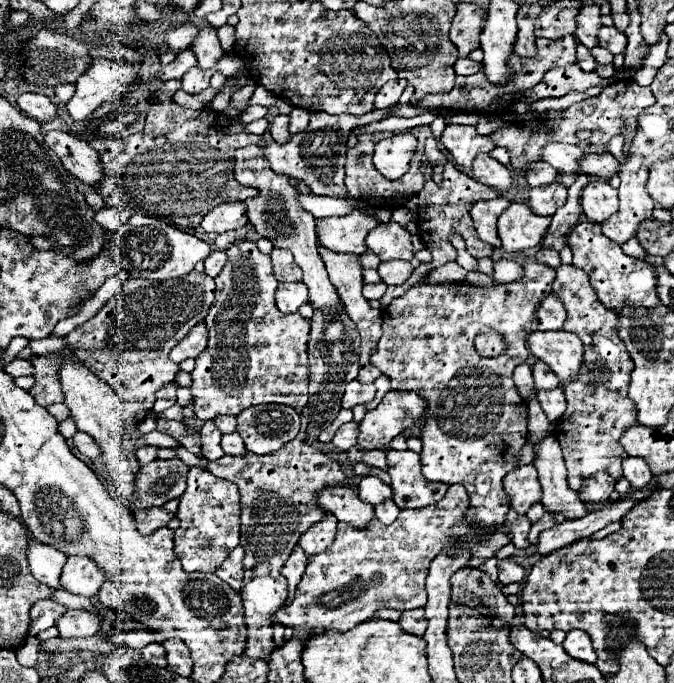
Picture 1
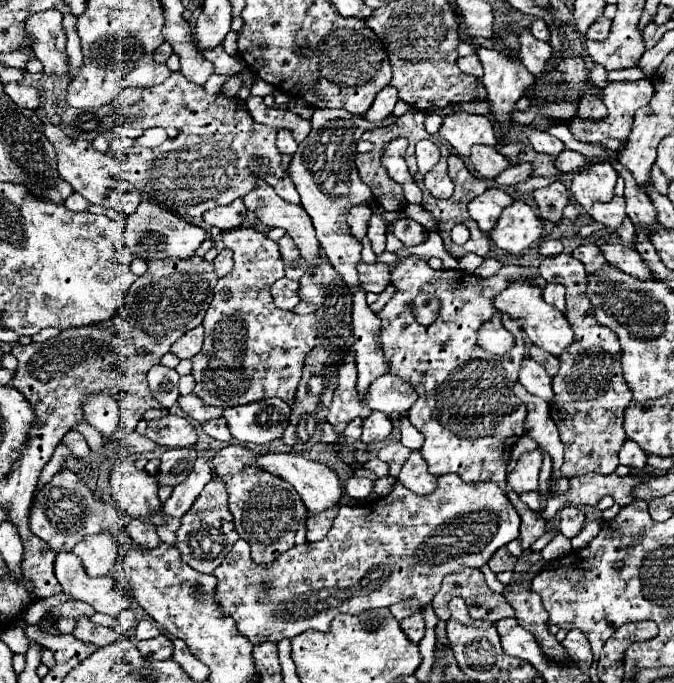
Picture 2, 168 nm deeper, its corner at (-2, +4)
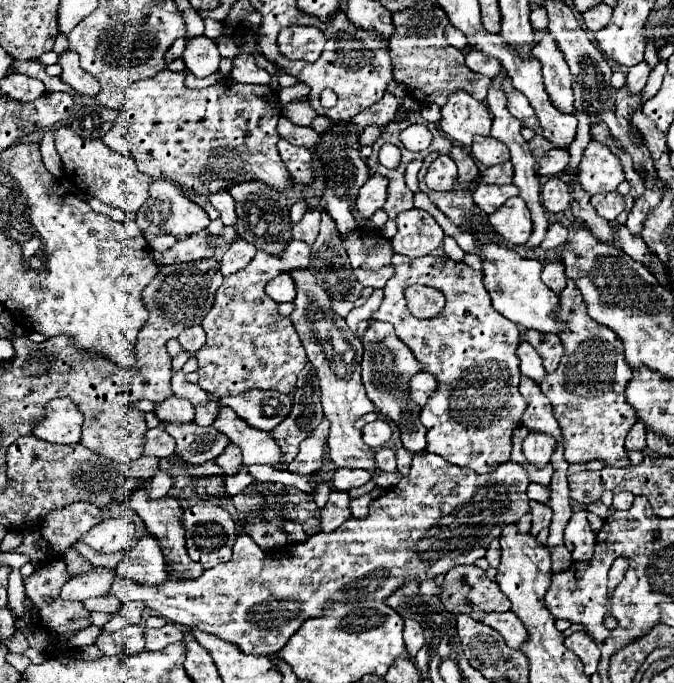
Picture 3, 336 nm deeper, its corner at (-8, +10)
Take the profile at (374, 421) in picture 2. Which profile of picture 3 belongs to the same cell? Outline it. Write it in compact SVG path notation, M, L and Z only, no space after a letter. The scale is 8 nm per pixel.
M375 420L363 428L363 442L371 448L383 446L391 438L391 426L387 420Z

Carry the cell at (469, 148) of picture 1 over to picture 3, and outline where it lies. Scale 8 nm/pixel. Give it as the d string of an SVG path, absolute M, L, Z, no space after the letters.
M465 90L451 94L449 102L441 108L441 130L461 146L471 146L473 136L489 136L491 132L491 114L487 106L475 100Z

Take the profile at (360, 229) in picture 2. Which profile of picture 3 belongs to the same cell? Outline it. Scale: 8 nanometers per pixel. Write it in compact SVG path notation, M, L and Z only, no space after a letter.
M371 174L371 178L359 190L355 208L359 216L363 216L363 220L369 220L379 208L383 208L385 198L387 198L387 178L379 174Z

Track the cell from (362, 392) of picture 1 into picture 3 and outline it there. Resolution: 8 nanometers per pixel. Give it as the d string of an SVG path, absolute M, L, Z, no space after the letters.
M421 372L421 374L415 374L415 378L411 378L409 382L409 394L411 394L411 400L417 404L417 406L425 406L427 398L431 396L431 392L437 388L437 380L433 374L427 374L427 372Z

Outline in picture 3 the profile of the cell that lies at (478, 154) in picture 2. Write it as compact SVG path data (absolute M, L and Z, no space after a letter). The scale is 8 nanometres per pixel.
M475 136L471 152L473 152L473 158L477 158L485 166L503 164L509 160L507 146L491 136Z

